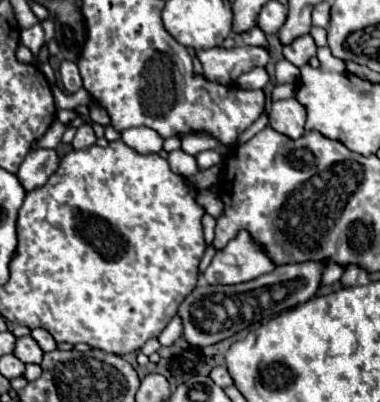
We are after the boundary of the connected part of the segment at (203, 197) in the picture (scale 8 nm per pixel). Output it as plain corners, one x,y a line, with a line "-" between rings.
211,190
199,192
199,194
197,194
197,202
199,202
213,218
217,218
217,216
221,214
221,210
223,210
223,204
221,204
219,196
217,196
215,192
211,192

